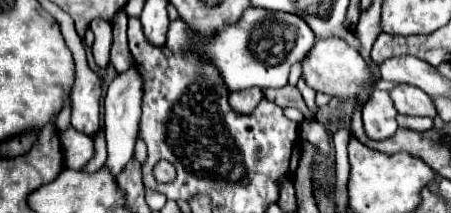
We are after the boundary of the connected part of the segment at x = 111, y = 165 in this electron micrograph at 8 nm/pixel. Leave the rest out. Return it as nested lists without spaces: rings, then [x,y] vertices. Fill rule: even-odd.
[[[131,67],[129,71],[119,73],[111,81],[105,101],[103,101],[103,109],[105,109],[103,121],[105,121],[105,137],[107,137],[107,151],[109,151],[105,167],[113,175],[119,175],[125,169],[125,165],[133,159],[137,131],[139,131],[139,117],[141,117],[141,95],[143,95],[141,85],[143,85],[143,81],[141,81],[137,69]]]

